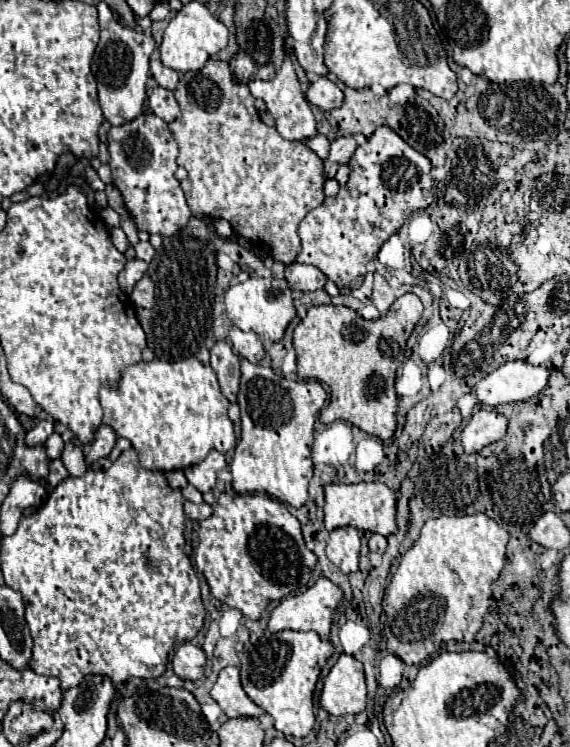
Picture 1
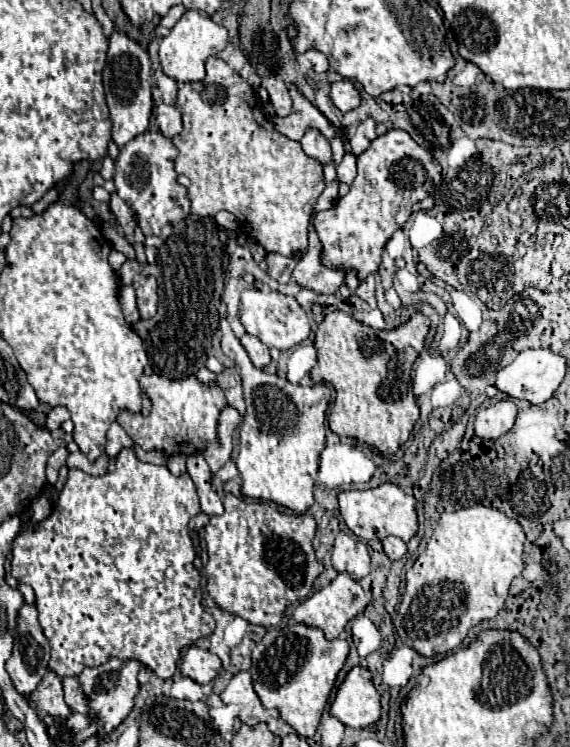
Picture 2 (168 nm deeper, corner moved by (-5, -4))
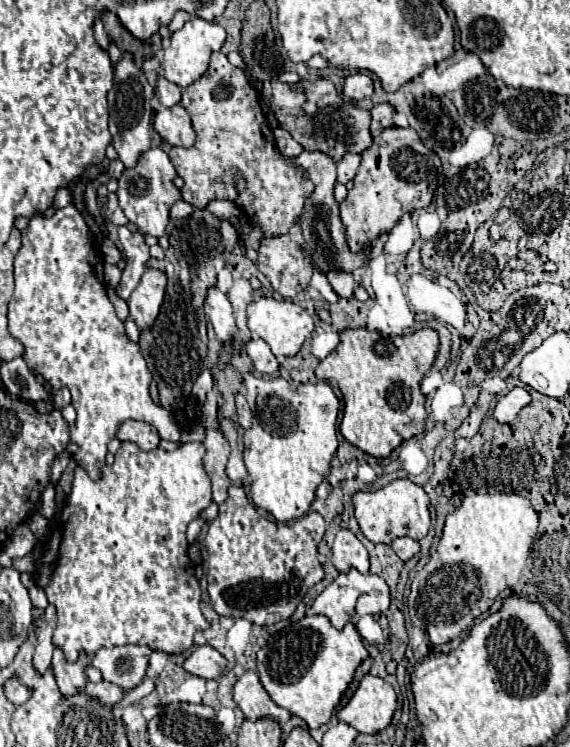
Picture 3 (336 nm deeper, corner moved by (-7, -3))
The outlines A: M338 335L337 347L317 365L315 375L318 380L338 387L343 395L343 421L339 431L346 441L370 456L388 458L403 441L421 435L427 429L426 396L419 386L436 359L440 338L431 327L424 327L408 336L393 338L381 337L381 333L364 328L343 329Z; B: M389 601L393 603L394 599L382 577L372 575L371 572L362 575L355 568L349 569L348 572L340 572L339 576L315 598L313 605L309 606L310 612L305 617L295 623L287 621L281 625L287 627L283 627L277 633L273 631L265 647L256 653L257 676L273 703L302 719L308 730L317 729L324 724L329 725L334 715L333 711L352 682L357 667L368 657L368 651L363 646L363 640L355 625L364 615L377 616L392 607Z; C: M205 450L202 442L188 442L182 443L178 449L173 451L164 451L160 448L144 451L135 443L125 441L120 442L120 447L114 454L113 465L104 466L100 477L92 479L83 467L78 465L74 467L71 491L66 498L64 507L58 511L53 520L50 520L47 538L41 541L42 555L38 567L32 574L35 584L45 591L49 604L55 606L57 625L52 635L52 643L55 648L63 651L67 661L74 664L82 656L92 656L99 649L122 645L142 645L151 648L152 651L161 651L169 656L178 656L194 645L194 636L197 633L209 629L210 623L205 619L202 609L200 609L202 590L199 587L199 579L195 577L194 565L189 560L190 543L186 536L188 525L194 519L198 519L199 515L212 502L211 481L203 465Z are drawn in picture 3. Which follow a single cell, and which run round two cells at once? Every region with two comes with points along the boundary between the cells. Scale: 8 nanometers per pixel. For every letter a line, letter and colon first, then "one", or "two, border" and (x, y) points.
A: one
B: two, border (310, 612), (322, 614), (338, 629), (347, 623), (354, 625)
C: one

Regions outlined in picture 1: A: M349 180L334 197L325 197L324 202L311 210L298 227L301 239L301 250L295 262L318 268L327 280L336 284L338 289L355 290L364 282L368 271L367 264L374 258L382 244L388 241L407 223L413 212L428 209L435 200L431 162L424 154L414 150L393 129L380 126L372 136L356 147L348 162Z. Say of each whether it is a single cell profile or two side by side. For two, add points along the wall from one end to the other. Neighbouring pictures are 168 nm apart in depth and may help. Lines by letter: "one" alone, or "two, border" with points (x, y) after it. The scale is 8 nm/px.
A: one

